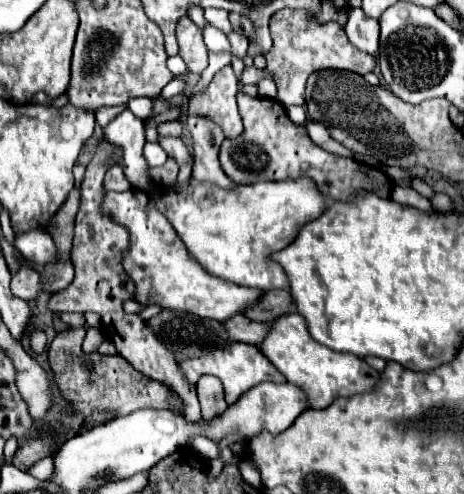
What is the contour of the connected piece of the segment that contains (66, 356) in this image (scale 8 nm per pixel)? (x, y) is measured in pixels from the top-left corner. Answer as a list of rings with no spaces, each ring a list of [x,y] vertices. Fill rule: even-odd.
[[[68,328],[66,332],[60,332],[48,350],[48,360],[52,370],[56,372],[56,382],[64,394],[66,400],[70,400],[84,416],[84,420],[94,420],[96,424],[102,424],[106,420],[112,420],[116,416],[126,416],[138,408],[170,408],[176,406],[178,400],[170,390],[152,378],[142,376],[128,360],[122,356],[104,356],[98,352],[84,354],[82,352],[82,340],[86,336],[86,328]],[[84,362],[92,364],[92,372],[84,368]]]

